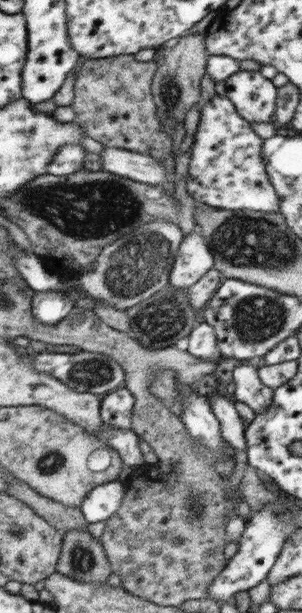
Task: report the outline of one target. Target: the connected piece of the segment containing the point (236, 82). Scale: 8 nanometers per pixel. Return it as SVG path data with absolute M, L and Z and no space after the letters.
M241 70L224 80L227 89L226 97L232 99L234 107L249 122L269 122L275 112L275 86L271 80L263 78L260 71Z

